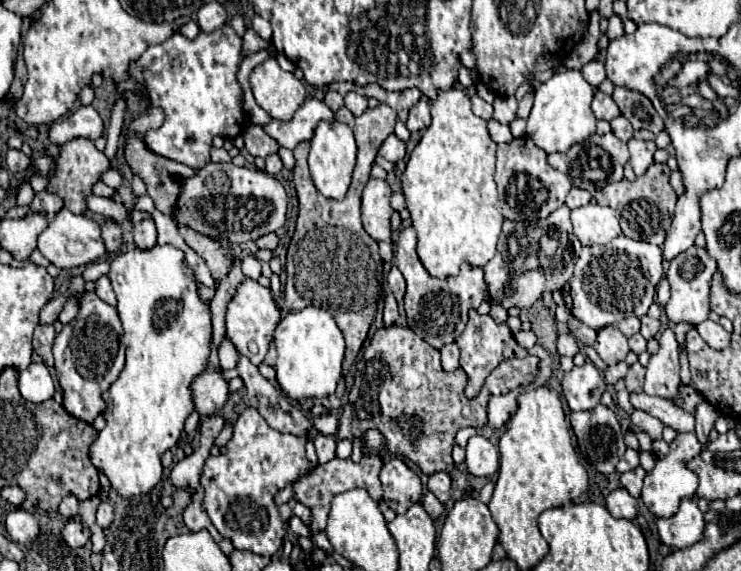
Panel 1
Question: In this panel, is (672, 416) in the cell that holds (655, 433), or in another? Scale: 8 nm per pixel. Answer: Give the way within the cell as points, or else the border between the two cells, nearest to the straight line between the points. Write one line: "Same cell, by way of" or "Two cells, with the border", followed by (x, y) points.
Two cells, with the border (635, 410), (646, 411), (646, 413), (649, 413), (650, 415), (652, 415), (652, 417), (656, 417), (656, 419), (659, 419), (665, 425), (665, 428)

